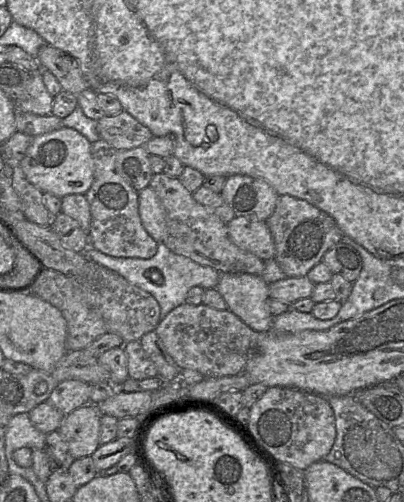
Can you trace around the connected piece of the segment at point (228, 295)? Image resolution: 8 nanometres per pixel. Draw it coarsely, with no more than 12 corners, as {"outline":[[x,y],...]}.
{"outline":[[220,273],[215,289],[255,332],[271,329],[269,284]]}

